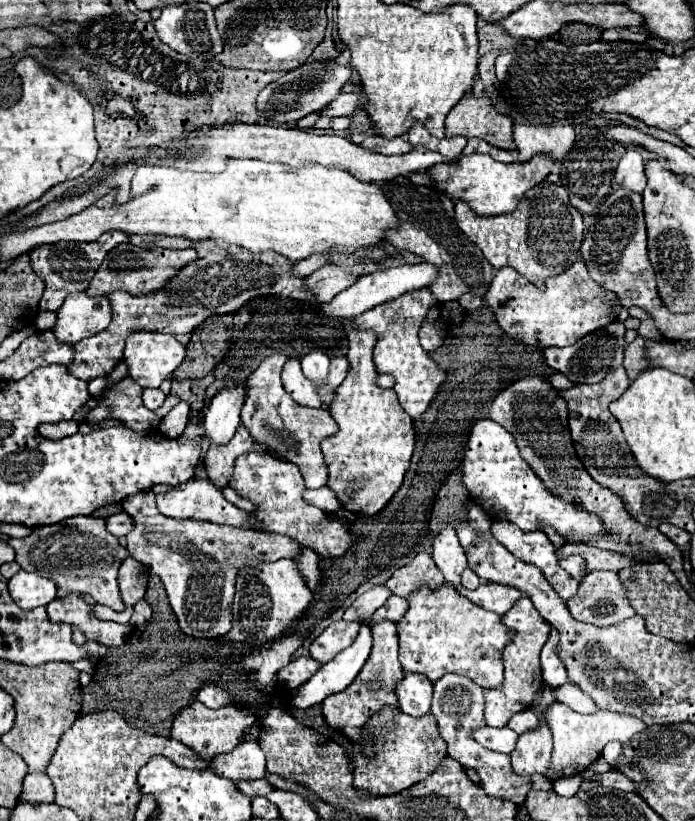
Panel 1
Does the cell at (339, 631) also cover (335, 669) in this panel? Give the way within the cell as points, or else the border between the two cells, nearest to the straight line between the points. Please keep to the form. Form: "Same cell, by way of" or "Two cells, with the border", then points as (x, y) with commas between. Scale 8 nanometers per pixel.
Two cells, with the border (323, 665), (333, 660), (340, 652), (343, 652), (352, 644), (358, 635), (361, 623)

